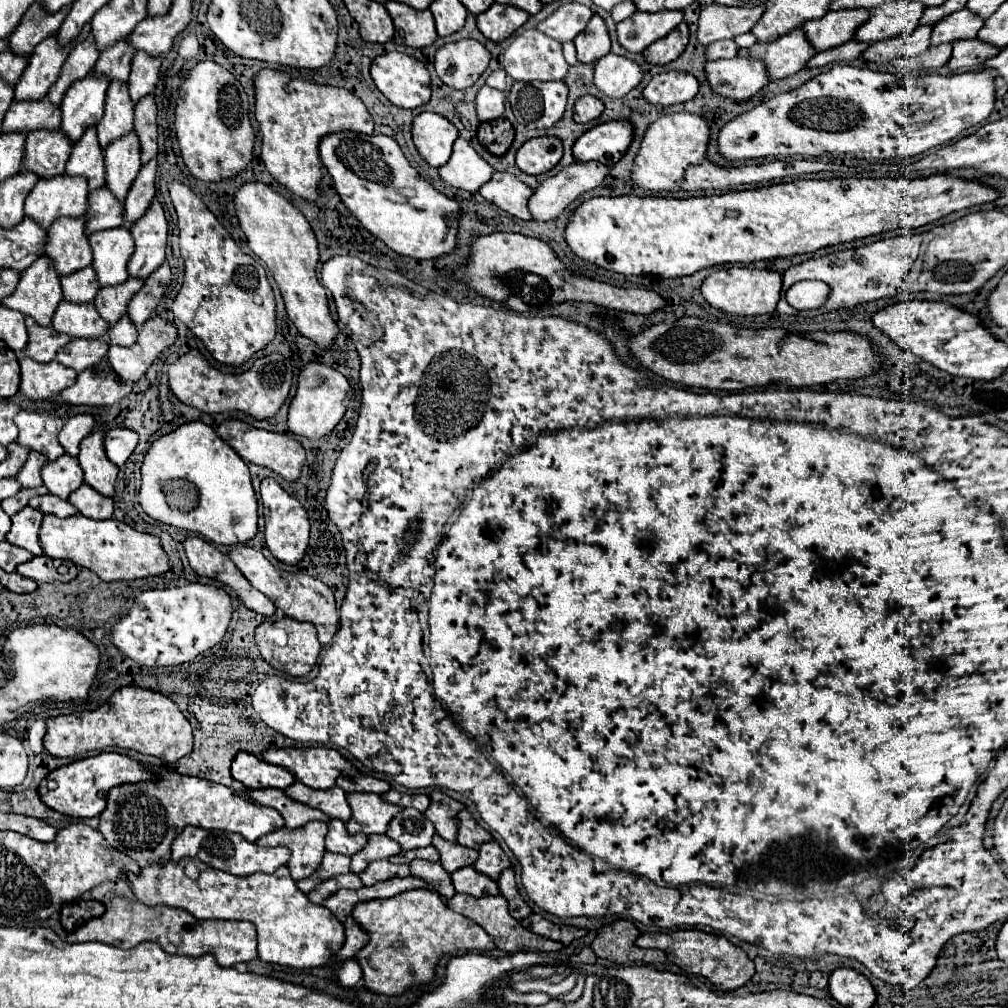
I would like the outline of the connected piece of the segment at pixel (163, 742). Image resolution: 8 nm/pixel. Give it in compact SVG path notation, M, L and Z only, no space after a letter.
M128 685L114 691L112 697L96 711L46 719L44 747L54 757L74 757L84 751L122 747L174 763L192 751L192 727L180 709L162 693Z

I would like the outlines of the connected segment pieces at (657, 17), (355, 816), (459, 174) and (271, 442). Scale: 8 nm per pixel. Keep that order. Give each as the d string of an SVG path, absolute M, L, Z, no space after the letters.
M636 11L630 19L618 23L618 41L632 53L642 53L650 43L668 35L684 17L684 11L658 11L642 13Z
M346 793L352 807L352 817L346 823L348 833L386 833L386 827L402 807L386 803L376 793Z
M462 137L454 143L450 161L442 165L438 171L448 185L466 189L470 193L476 193L494 175L494 167L490 167L490 163L486 163L476 153L476 149Z
M228 419L228 421L220 423L216 433L222 435L222 441L226 441L246 463L268 467L286 481L296 481L300 477L300 469L304 465L304 447L298 441L294 441L292 437L280 435L280 433L270 433L264 429L250 429L248 425L244 425L238 419Z

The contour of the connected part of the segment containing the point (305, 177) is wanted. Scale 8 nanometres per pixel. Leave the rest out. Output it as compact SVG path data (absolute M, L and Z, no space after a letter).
M272 69L260 71L254 79L254 87L256 119L262 133L262 161L266 169L290 193L306 201L316 201L324 167L318 153L320 139L336 131L372 133L374 121L368 109L346 89L314 85L310 81L292 79L288 73Z

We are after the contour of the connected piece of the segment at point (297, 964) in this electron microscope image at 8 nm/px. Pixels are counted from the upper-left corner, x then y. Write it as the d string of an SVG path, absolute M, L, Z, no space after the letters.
M166 861L150 863L138 875L126 873L130 887L138 901L144 905L170 905L192 913L198 919L234 919L250 921L258 929L258 955L266 963L276 963L294 969L310 969L326 965L332 953L342 947L344 931L342 923L330 915L322 905L314 905L296 887L288 873L288 867L278 867L272 875L254 873L248 877L234 877L230 873L212 869L202 861L192 861L198 865L198 879L188 879L184 875L186 861Z

